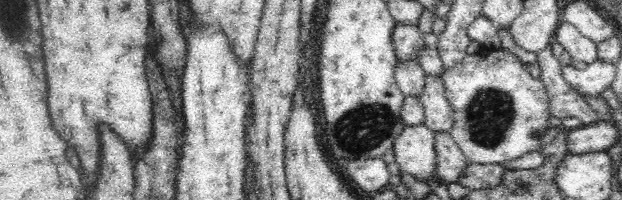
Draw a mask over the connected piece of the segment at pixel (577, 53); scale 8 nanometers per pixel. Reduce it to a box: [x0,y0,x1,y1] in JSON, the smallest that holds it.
[554,21,598,65]

